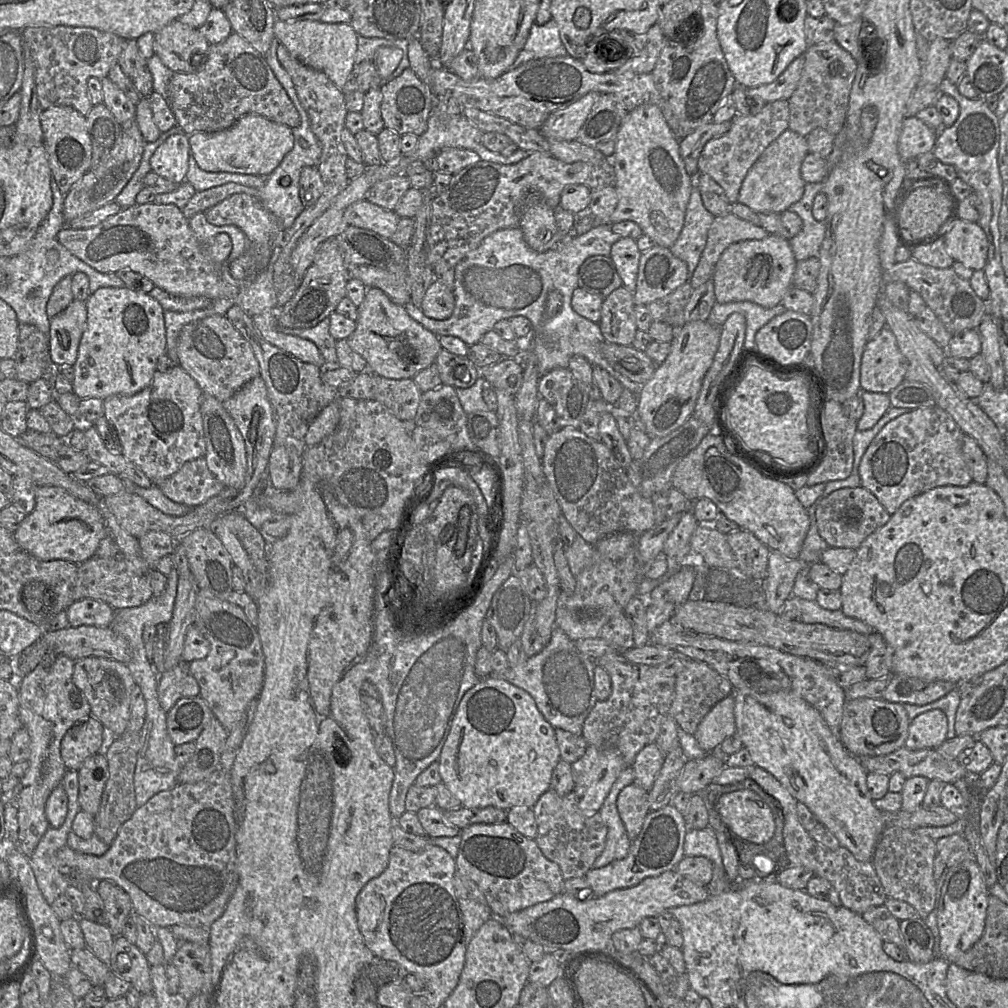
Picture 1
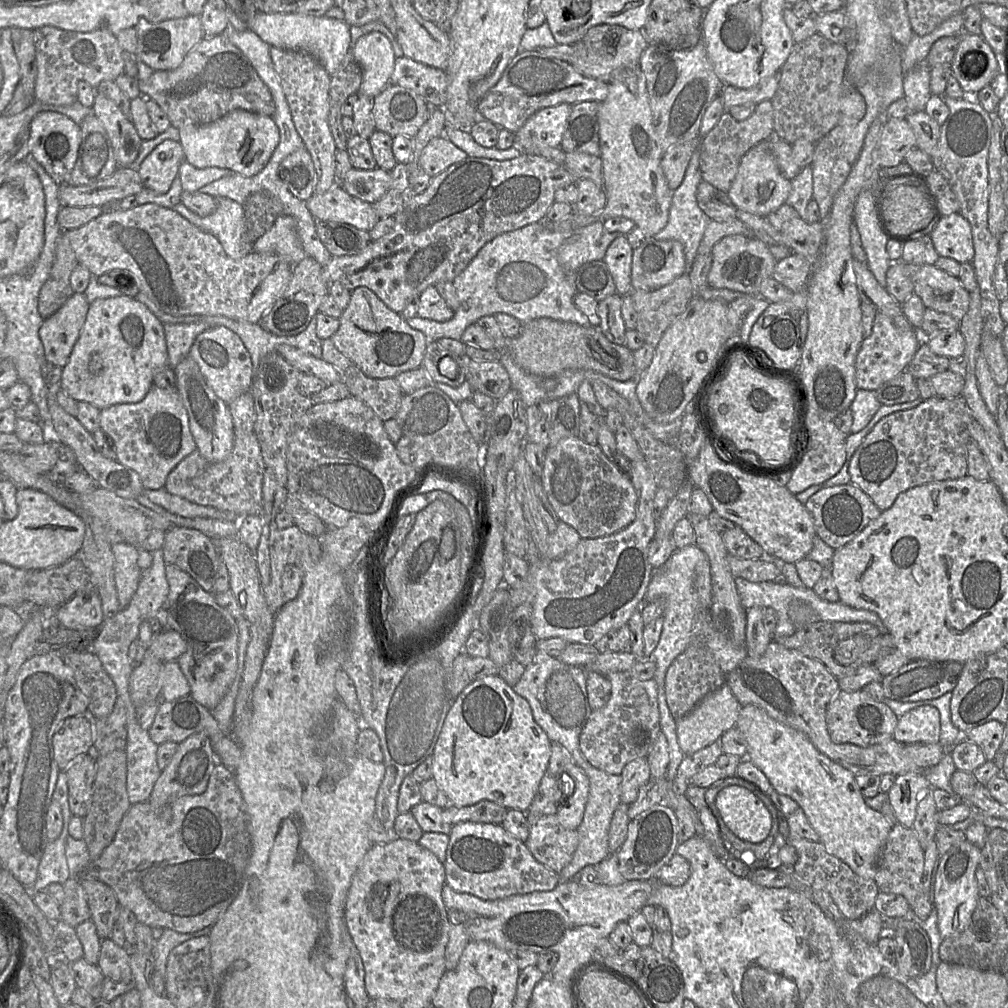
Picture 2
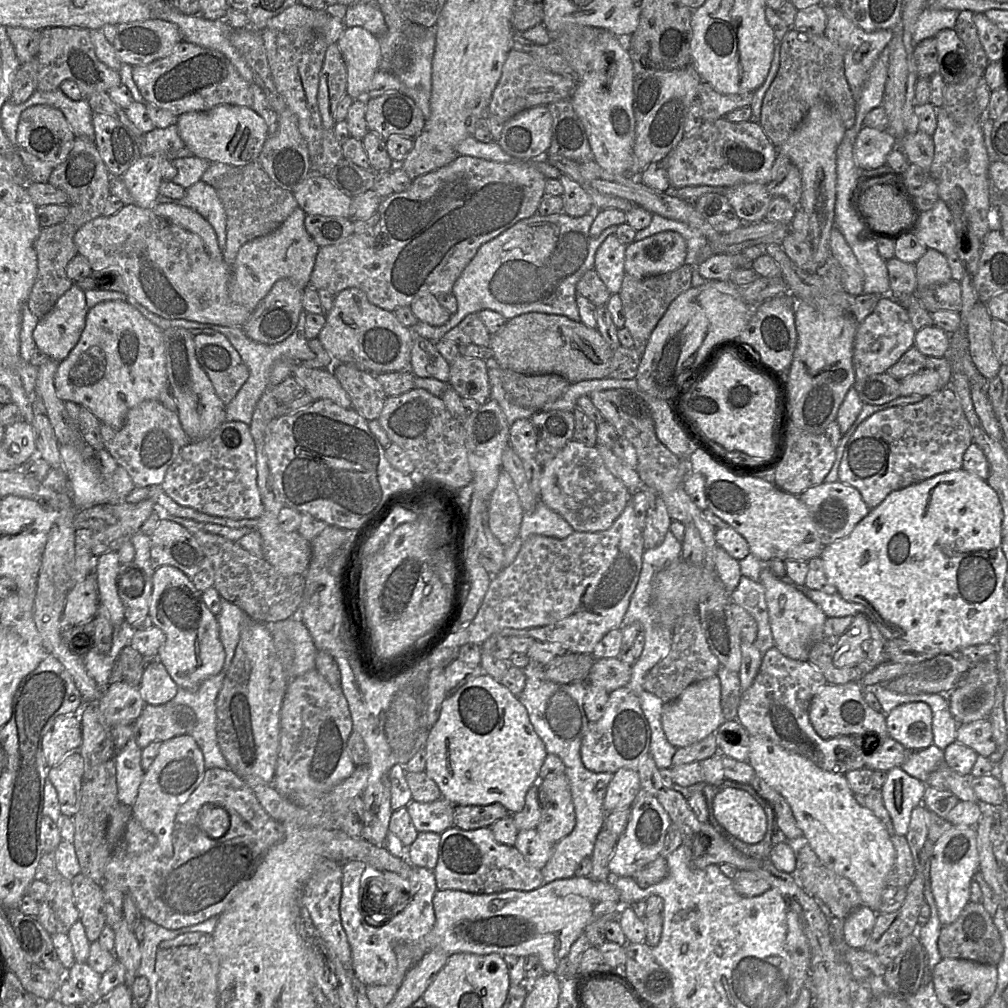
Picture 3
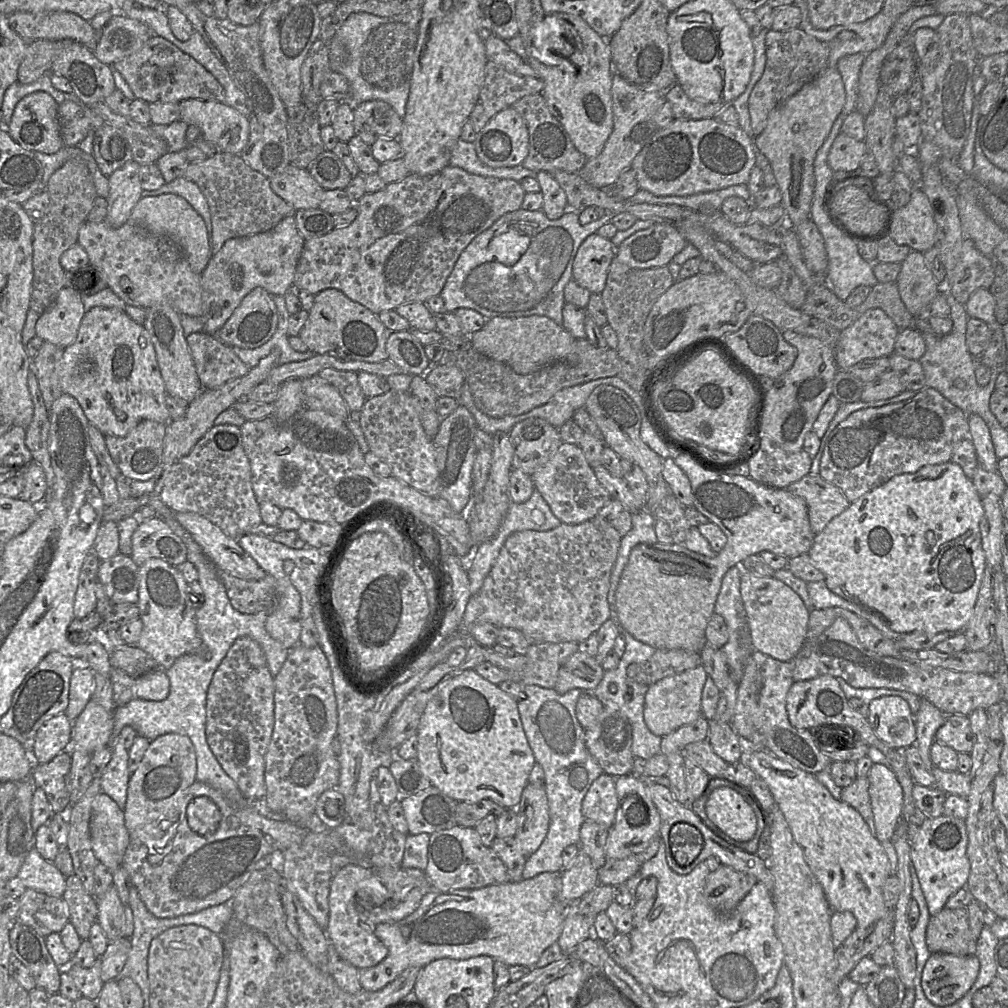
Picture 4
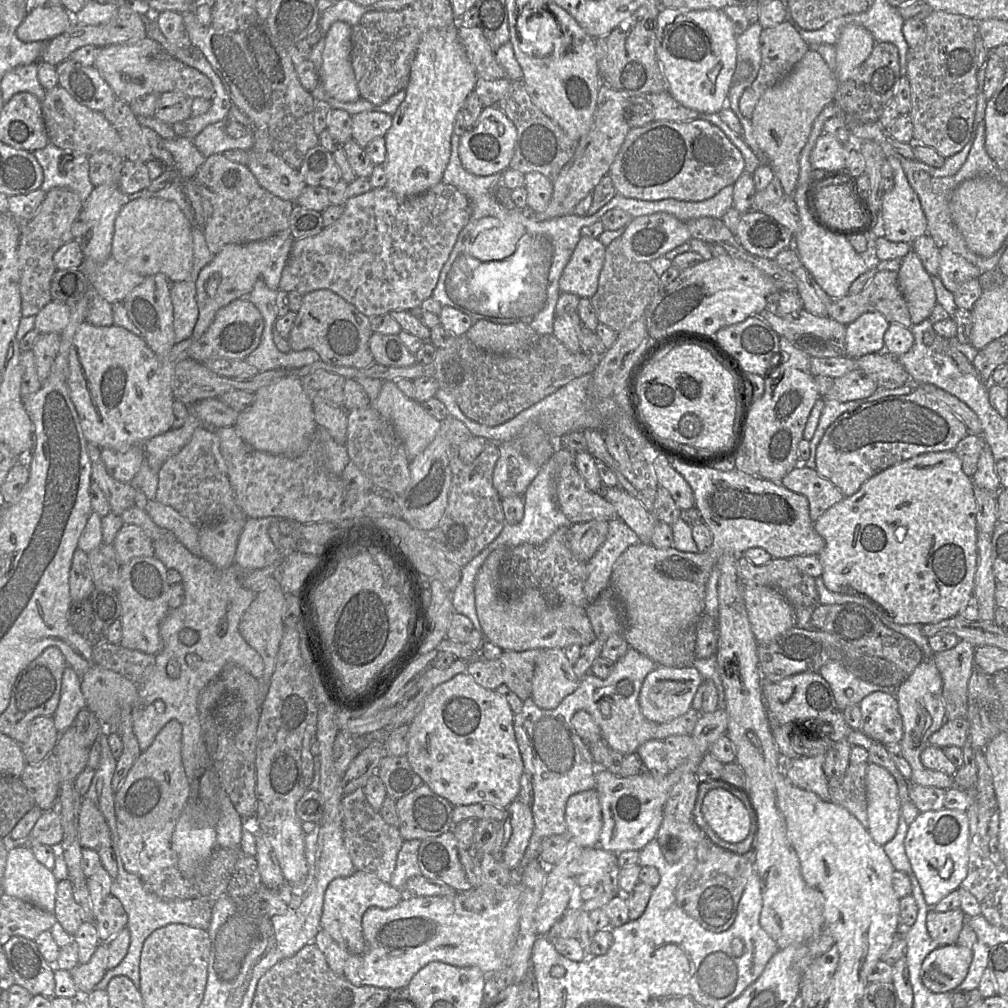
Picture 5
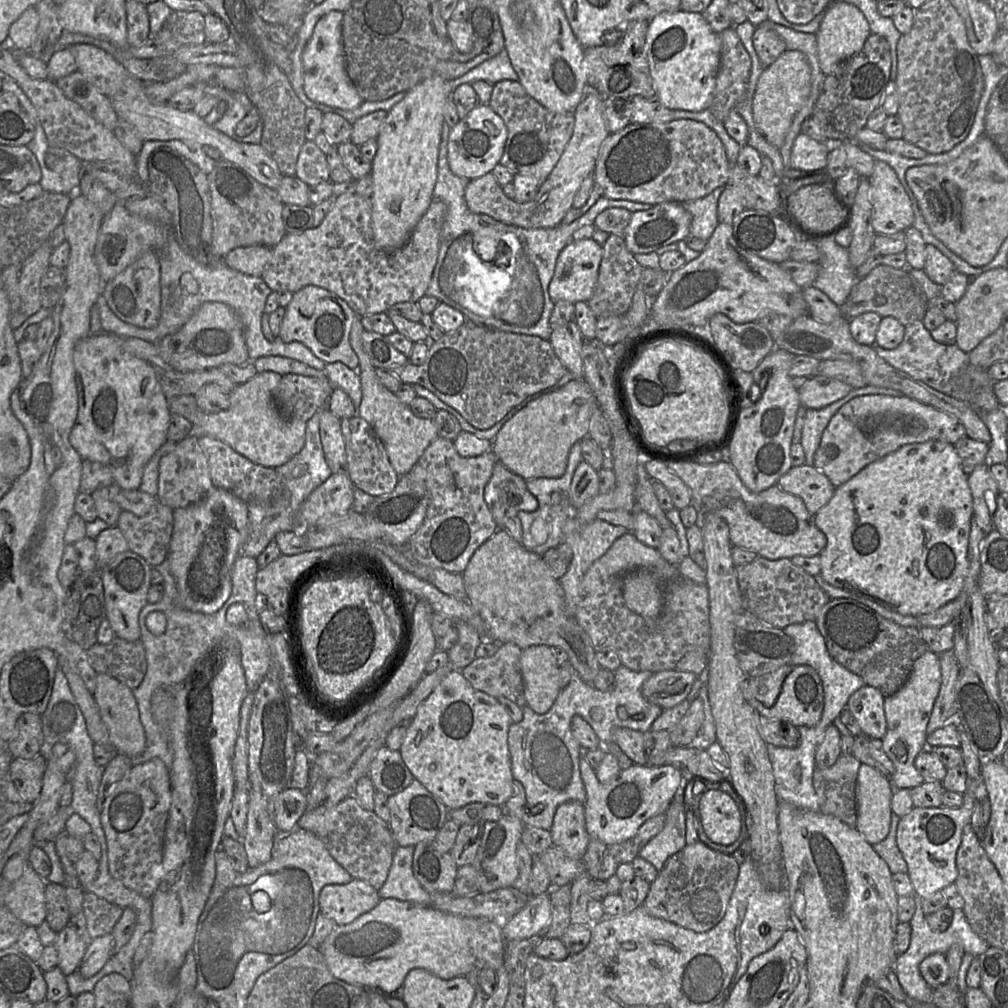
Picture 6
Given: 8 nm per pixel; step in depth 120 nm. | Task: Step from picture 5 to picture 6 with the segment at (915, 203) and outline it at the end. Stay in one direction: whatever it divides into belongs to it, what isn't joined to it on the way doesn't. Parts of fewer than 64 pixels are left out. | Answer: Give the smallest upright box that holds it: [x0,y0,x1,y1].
[869,160,914,235]

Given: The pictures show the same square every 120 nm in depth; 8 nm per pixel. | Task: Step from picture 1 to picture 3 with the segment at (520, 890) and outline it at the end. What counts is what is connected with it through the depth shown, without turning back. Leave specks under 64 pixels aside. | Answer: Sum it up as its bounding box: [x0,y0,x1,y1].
[433,826,544,894]

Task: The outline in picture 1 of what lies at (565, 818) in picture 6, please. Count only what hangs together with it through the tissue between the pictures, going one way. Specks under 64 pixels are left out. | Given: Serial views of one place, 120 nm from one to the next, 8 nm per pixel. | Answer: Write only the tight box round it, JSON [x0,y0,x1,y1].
[631,742,665,791]

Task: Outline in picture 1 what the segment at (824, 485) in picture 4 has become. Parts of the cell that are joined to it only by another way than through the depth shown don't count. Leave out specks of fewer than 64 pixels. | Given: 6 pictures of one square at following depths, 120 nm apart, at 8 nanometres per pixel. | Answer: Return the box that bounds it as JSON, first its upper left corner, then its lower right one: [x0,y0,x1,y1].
[815,486,891,549]

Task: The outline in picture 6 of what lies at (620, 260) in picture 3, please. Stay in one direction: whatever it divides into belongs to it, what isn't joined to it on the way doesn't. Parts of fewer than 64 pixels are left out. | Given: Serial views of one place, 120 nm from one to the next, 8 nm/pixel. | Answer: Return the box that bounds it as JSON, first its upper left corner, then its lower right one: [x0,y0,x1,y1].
[549,238,603,303]

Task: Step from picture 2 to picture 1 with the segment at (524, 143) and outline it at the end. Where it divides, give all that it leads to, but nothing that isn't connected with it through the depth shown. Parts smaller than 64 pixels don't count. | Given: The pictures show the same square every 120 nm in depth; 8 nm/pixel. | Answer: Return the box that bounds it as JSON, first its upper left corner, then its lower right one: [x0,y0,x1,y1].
[538,92,601,140]

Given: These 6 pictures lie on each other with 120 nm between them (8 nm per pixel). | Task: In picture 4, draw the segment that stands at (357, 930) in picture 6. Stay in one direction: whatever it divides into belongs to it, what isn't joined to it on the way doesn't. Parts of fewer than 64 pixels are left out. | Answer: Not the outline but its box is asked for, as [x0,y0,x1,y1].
[358,873,569,991]

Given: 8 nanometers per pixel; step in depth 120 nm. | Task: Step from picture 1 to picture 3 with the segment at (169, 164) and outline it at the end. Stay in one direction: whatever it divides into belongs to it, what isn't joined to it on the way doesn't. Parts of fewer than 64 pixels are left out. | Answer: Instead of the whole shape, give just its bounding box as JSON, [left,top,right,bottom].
[120,146,192,209]

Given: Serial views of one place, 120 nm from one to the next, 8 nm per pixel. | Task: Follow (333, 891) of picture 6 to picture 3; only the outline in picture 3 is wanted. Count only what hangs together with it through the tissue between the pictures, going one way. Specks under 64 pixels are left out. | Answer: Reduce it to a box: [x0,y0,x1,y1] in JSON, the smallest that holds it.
[340,861,437,985]

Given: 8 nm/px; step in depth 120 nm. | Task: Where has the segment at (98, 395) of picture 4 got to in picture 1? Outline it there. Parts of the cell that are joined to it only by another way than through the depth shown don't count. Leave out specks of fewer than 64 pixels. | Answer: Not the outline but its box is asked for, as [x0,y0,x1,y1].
[72,288,166,400]

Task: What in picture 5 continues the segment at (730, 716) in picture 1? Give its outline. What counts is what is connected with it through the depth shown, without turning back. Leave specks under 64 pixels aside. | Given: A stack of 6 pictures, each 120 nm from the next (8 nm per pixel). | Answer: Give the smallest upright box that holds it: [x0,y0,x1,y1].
[639,664,702,724]

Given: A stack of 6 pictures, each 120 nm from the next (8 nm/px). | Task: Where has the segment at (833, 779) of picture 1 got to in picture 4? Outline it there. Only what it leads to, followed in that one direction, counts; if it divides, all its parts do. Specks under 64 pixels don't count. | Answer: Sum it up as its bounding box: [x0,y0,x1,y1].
[740,751,890,929]

